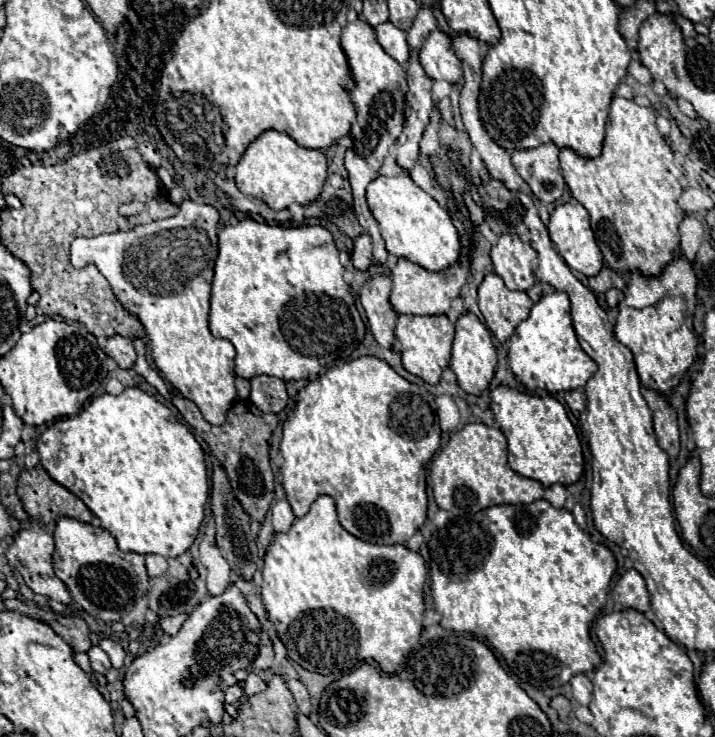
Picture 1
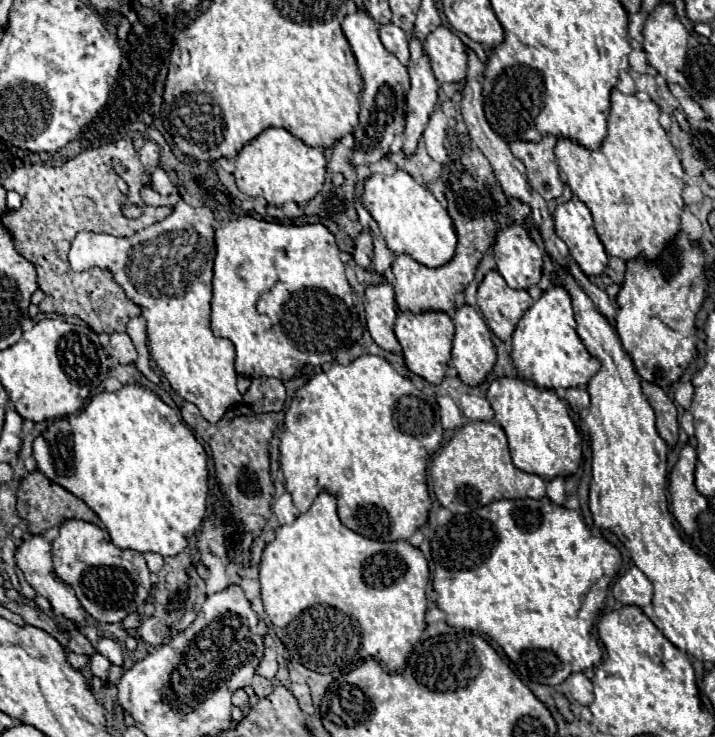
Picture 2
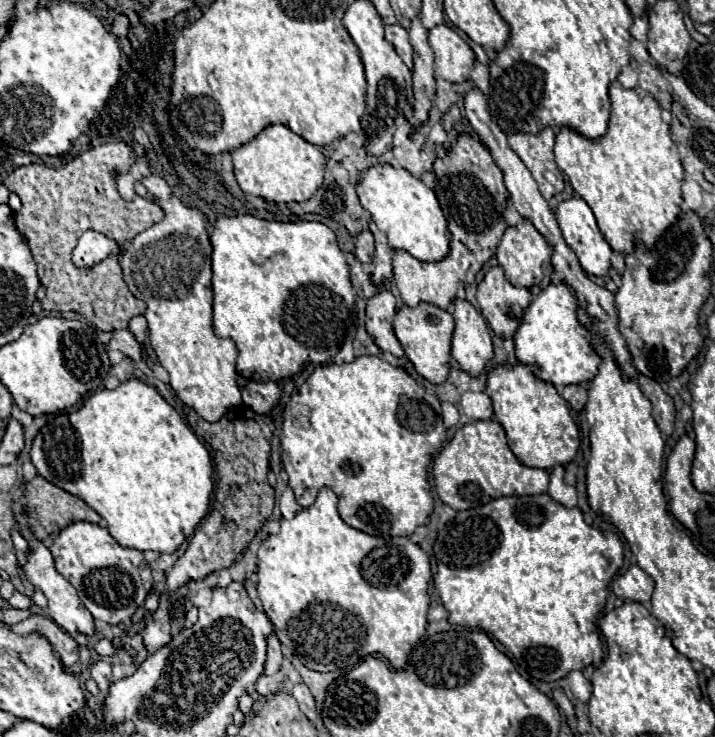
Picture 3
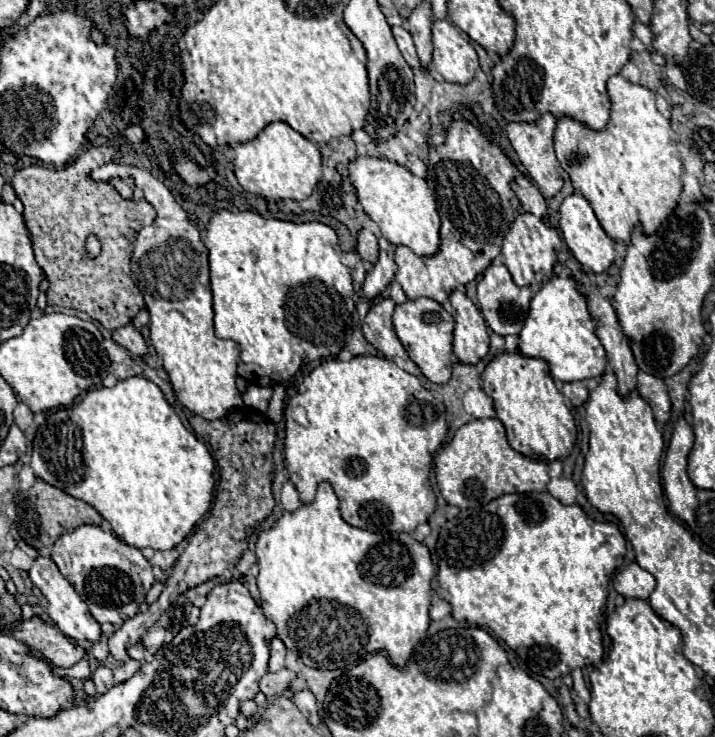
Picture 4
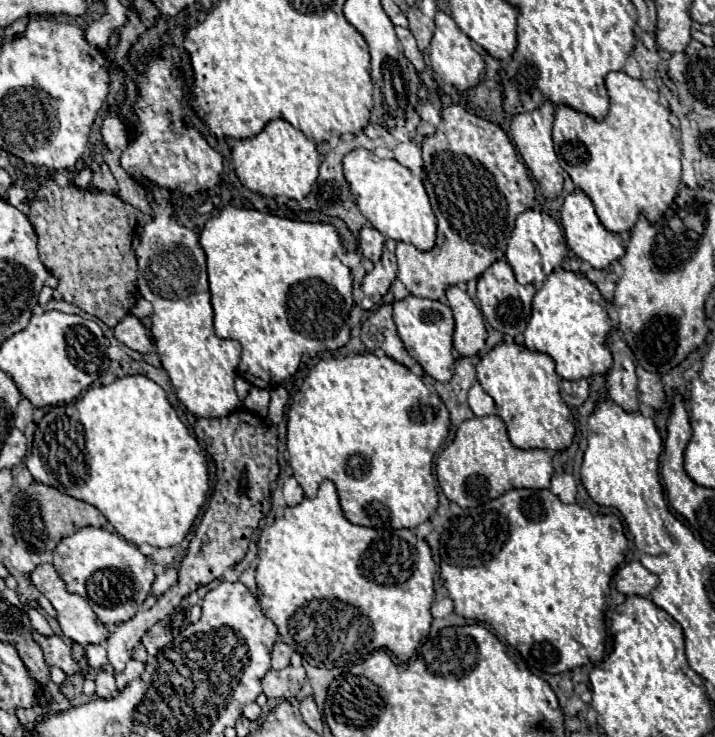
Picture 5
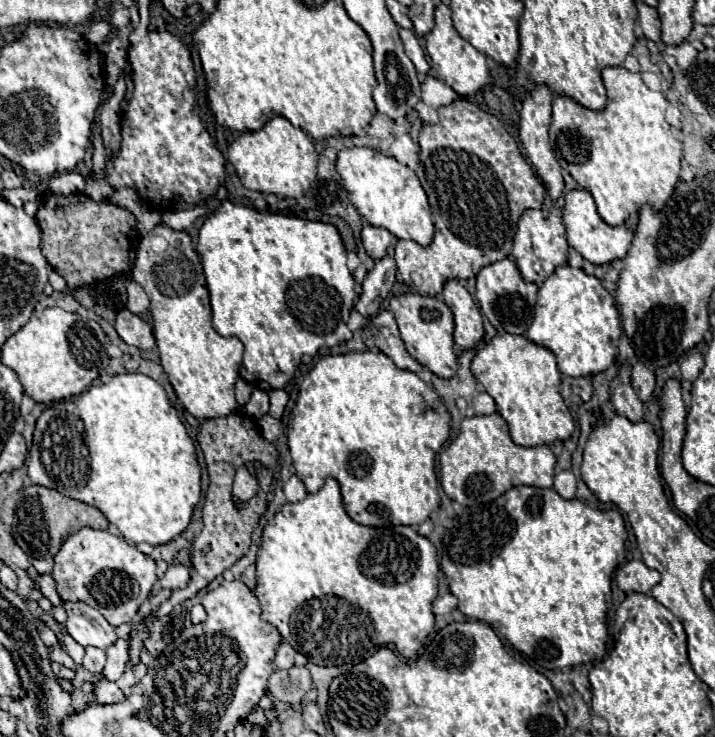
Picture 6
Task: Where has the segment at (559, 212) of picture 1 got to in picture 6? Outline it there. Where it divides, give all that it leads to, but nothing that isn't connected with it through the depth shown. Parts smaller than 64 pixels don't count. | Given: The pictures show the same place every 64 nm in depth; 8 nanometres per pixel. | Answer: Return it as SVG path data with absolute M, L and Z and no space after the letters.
M576 188L576 190L570 190L566 196L564 196L566 204L562 208L562 220L564 220L564 226L566 226L566 238L568 238L568 244L588 262L596 264L596 266L602 266L602 264L610 264L612 260L616 258L624 258L628 248L630 248L630 242L632 242L632 232L626 228L626 226L608 226L604 224L604 220L598 216L596 212L596 204L594 204L594 198L588 190L584 188Z

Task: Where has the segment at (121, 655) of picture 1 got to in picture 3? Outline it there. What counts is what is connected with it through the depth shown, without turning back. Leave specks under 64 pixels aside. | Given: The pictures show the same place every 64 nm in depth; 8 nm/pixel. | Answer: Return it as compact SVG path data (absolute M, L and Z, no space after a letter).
M106 638L98 640L98 642L96 642L96 646L94 646L94 650L96 650L96 652L98 652L98 656L102 656L102 658L112 658L112 656L116 656L116 654L118 654L118 650L114 648L114 644L112 644L110 640L106 640Z

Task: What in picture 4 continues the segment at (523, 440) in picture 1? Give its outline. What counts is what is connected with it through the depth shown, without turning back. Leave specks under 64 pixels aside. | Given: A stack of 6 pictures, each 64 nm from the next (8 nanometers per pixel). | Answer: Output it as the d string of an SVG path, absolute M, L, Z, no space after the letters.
M518 352L500 354L486 366L482 388L494 400L496 416L506 428L508 444L516 452L542 462L562 460L572 452L578 430L564 396L548 376L548 364L544 360L526 358Z

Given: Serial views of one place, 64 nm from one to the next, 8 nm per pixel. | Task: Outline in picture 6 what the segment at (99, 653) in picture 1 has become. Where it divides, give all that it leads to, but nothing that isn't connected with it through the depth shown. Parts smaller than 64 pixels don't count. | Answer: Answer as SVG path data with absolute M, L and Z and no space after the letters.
M100 680L94 694L96 694L96 702L100 704L114 704L124 700L122 690L116 686L116 682L110 682L110 680Z

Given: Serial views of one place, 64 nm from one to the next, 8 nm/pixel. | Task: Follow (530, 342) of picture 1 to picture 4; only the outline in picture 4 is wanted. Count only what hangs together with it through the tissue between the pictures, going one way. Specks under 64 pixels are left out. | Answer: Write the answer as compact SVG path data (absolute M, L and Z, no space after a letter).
M550 278L532 298L528 318L518 334L518 352L528 358L546 360L550 376L558 382L576 382L598 378L606 370L606 352L596 336L596 324L588 316L584 296L576 292L572 278Z

